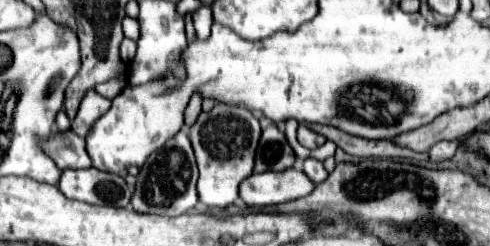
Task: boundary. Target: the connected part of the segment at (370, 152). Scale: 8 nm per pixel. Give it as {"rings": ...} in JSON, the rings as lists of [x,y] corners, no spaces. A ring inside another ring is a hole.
{"rings":[[[312,124],[314,132],[324,134],[328,140],[332,140],[338,148],[342,148],[346,154],[356,158],[416,158],[416,160],[428,160],[428,154],[416,154],[408,148],[400,148],[388,140],[364,140],[350,136],[334,126],[322,126]]]}

